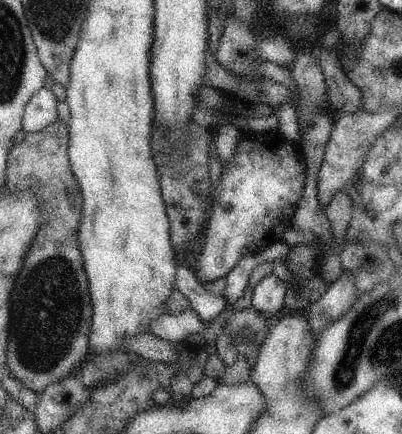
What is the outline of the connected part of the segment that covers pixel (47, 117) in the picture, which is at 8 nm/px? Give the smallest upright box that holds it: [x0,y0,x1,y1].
[21,87,59,134]

